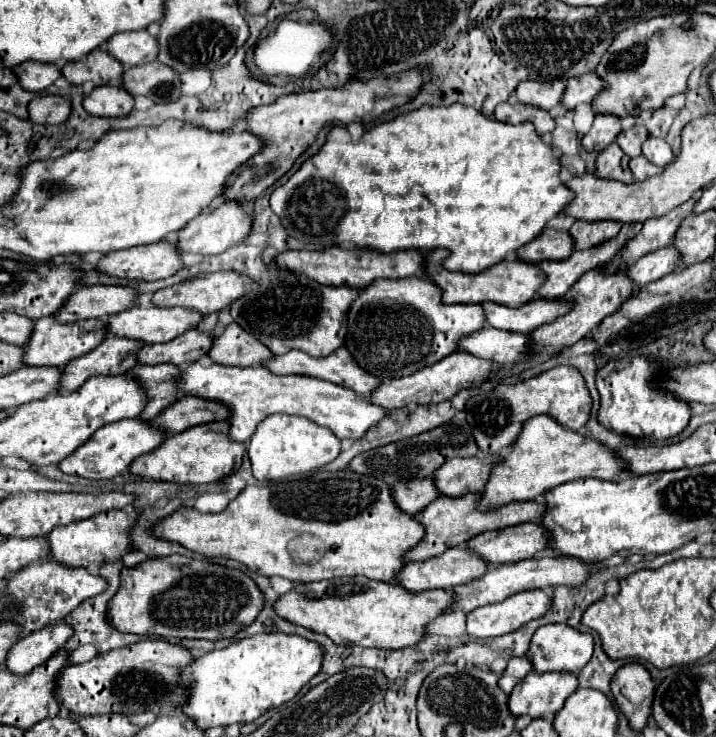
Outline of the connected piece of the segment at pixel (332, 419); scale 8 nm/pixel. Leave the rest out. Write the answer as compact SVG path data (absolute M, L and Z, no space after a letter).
M199 362L187 364L177 380L177 396L199 396L203 400L225 404L229 408L229 438L235 442L247 442L253 436L257 424L275 412L305 416L319 426L329 428L339 440L359 440L369 426L387 416L385 410L377 408L363 396L355 396L355 392L349 388L339 388L337 384L313 376L279 376L269 372L265 366L239 368L221 364L201 366Z

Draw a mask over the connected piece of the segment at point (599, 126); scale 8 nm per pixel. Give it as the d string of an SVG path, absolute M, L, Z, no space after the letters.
M595 116L595 122L591 126L591 130L583 136L581 146L589 152L601 152L603 148L607 148L611 142L615 142L617 132L621 130L619 126L619 118L615 116Z

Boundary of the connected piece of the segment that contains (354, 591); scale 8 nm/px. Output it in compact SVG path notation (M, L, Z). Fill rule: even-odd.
M351 576L351 578L331 578L331 580L311 582L311 584L297 584L293 590L279 596L273 608L279 618L291 624L303 626L307 630L325 634L335 644L397 650L397 648L405 648L419 642L425 636L423 632L425 626L433 618L437 618L447 604L451 604L451 590L427 590L427 592L415 594L415 592L407 592L405 588L399 588L399 584L367 580L365 576Z

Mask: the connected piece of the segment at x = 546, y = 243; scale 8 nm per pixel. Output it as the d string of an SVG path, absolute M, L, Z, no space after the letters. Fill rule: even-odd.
M545 228L531 244L519 248L517 258L525 262L543 262L543 260L565 260L573 252L573 240L569 232L559 232L553 228Z

